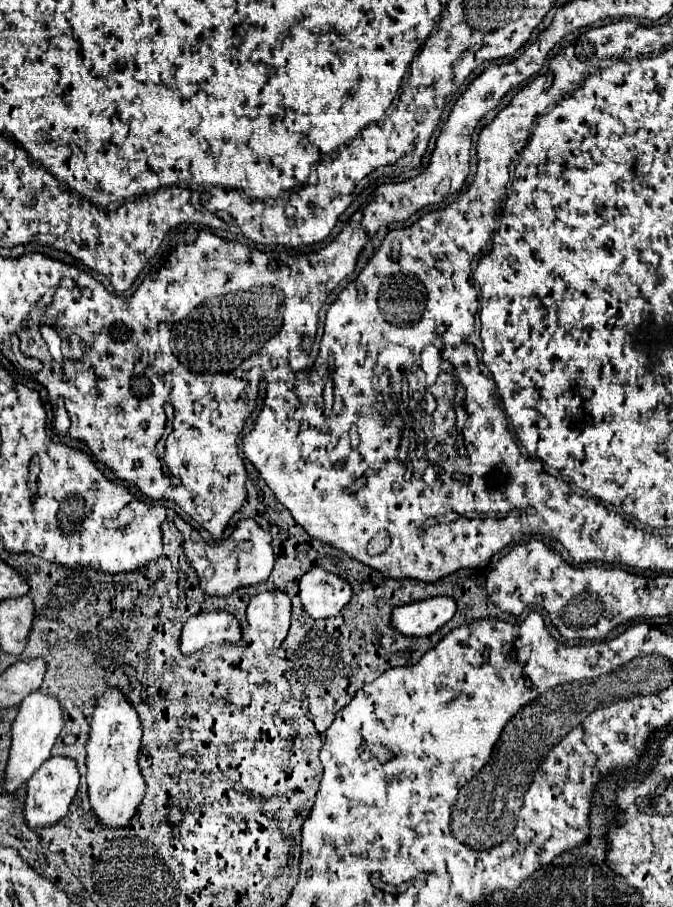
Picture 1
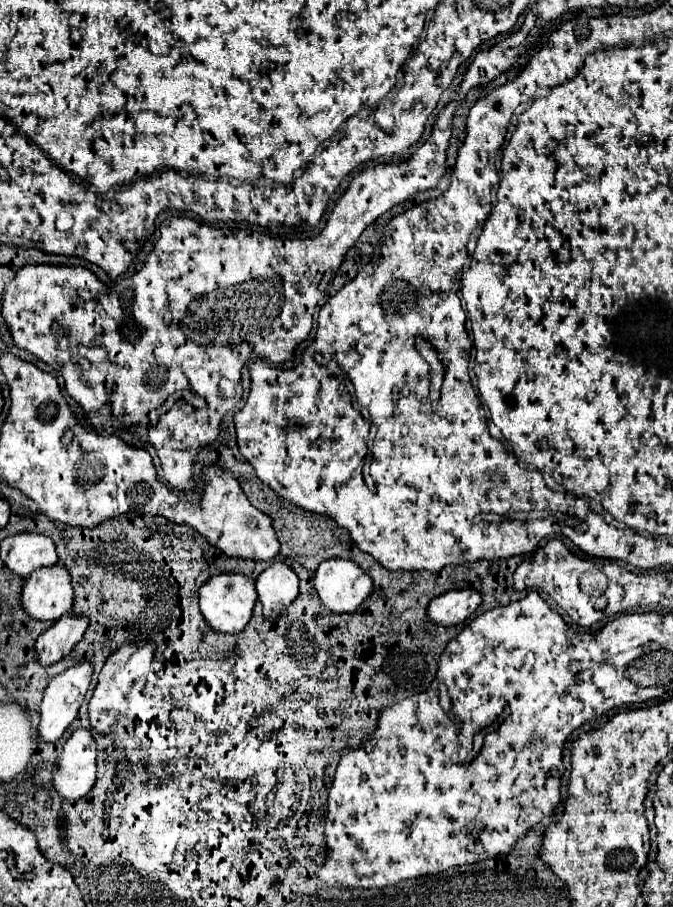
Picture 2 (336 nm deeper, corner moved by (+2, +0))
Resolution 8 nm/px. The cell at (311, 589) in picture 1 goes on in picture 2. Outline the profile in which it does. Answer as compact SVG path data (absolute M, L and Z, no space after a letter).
M324 560L316 570L314 588L332 612L354 612L374 592L370 576L352 560Z

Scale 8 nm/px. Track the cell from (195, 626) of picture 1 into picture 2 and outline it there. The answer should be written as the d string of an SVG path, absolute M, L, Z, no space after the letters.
M222 572L212 576L204 586L200 588L200 610L206 618L206 622L216 630L216 632L226 632L226 634L236 634L242 632L248 620L252 618L252 608L256 604L256 586L254 580L236 574L236 572Z

